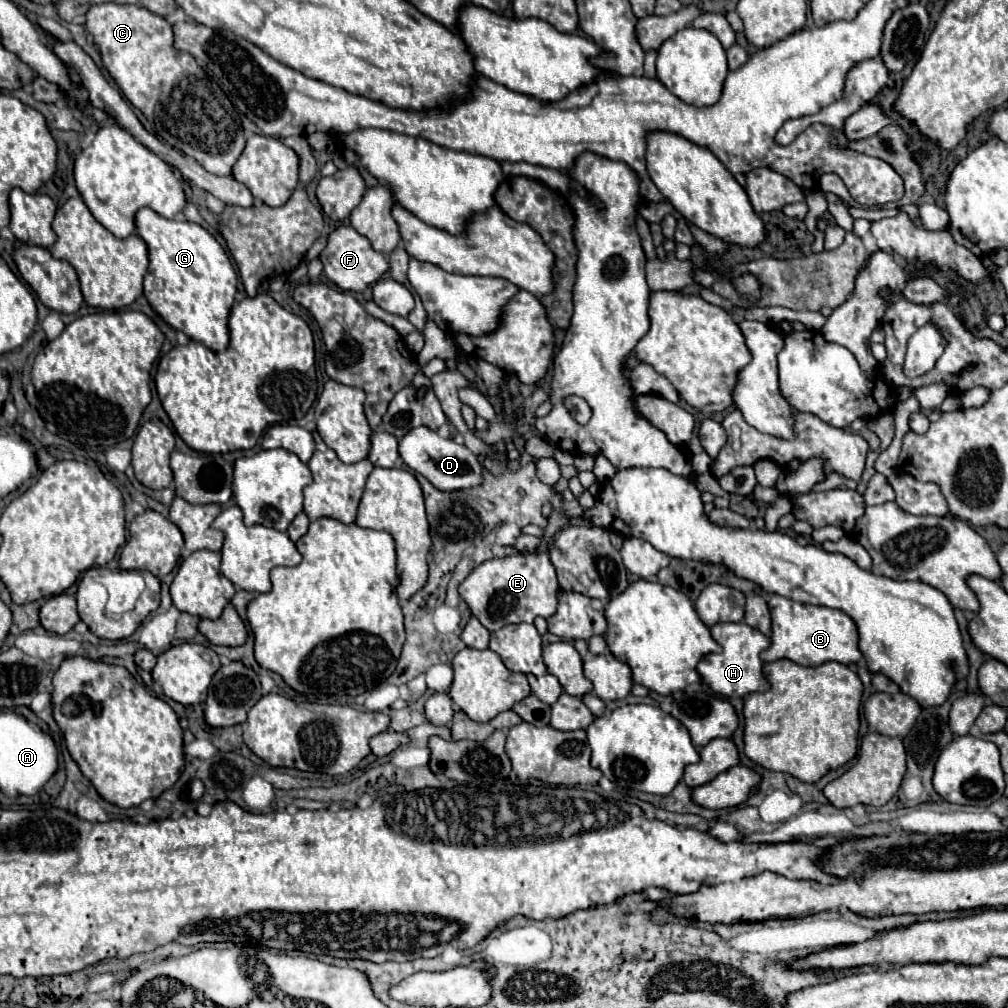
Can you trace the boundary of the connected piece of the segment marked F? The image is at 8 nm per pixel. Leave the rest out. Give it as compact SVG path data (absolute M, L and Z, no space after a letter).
M341 225L335 231L331 231L327 247L321 253L321 261L325 265L323 273L327 275L327 279L339 285L343 291L363 291L367 285L379 281L389 271L387 255L375 251L369 239L357 233L351 225Z

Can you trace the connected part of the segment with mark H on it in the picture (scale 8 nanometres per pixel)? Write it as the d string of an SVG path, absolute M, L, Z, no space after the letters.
M717 623L711 627L713 639L721 645L721 653L711 653L699 661L701 679L719 695L745 697L755 691L767 691L771 685L763 677L763 661L759 653L771 645L771 639L747 623Z

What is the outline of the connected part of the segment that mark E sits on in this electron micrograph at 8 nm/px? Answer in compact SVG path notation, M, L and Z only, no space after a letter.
M547 547L537 553L515 553L477 565L459 585L461 599L489 631L499 631L509 623L533 623L535 617L549 619L559 603L559 583L549 551Z

